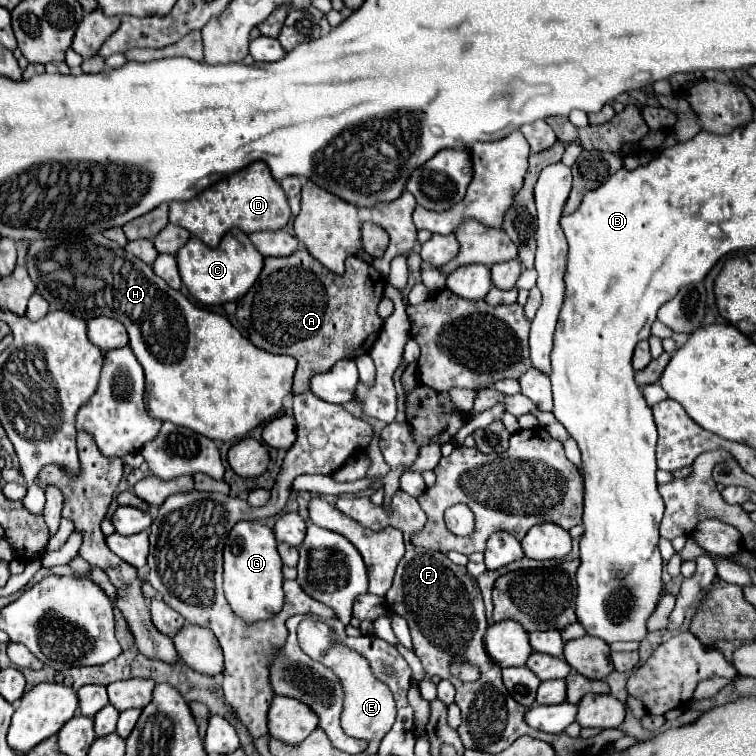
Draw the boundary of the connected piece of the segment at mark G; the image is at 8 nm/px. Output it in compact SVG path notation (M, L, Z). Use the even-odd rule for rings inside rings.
M241 520L233 526L223 550L223 590L233 612L245 622L271 618L283 606L283 562L277 552L273 530L259 522Z

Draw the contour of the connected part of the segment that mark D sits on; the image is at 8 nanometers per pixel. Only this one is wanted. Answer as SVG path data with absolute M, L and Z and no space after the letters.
M253 162L249 168L213 184L201 196L181 204L169 204L169 222L189 230L193 236L203 240L209 248L217 248L227 230L239 228L245 234L257 230L281 230L291 218L289 204L279 182L273 180L265 162Z

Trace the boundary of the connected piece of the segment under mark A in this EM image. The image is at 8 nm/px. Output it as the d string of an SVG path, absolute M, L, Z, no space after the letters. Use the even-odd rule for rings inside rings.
M305 248L293 252L285 258L265 258L265 268L255 282L255 286L237 302L237 322L249 332L249 340L271 354L289 354L297 360L297 370L293 378L293 394L309 392L309 380L315 374L327 372L335 362L343 358L357 358L369 354L379 330L385 320L377 314L379 300L383 298L385 280L383 276L365 260L349 256L345 260L345 274L335 276L323 264L319 264Z

